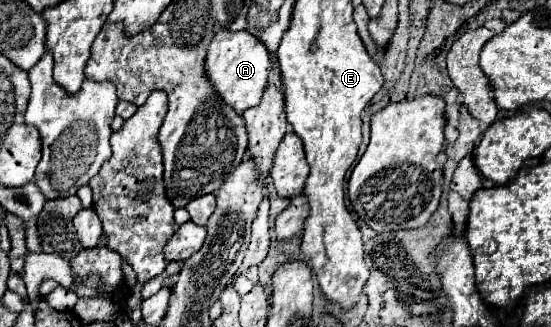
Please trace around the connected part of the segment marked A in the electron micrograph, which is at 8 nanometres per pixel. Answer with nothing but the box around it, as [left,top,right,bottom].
[204,29,272,115]

